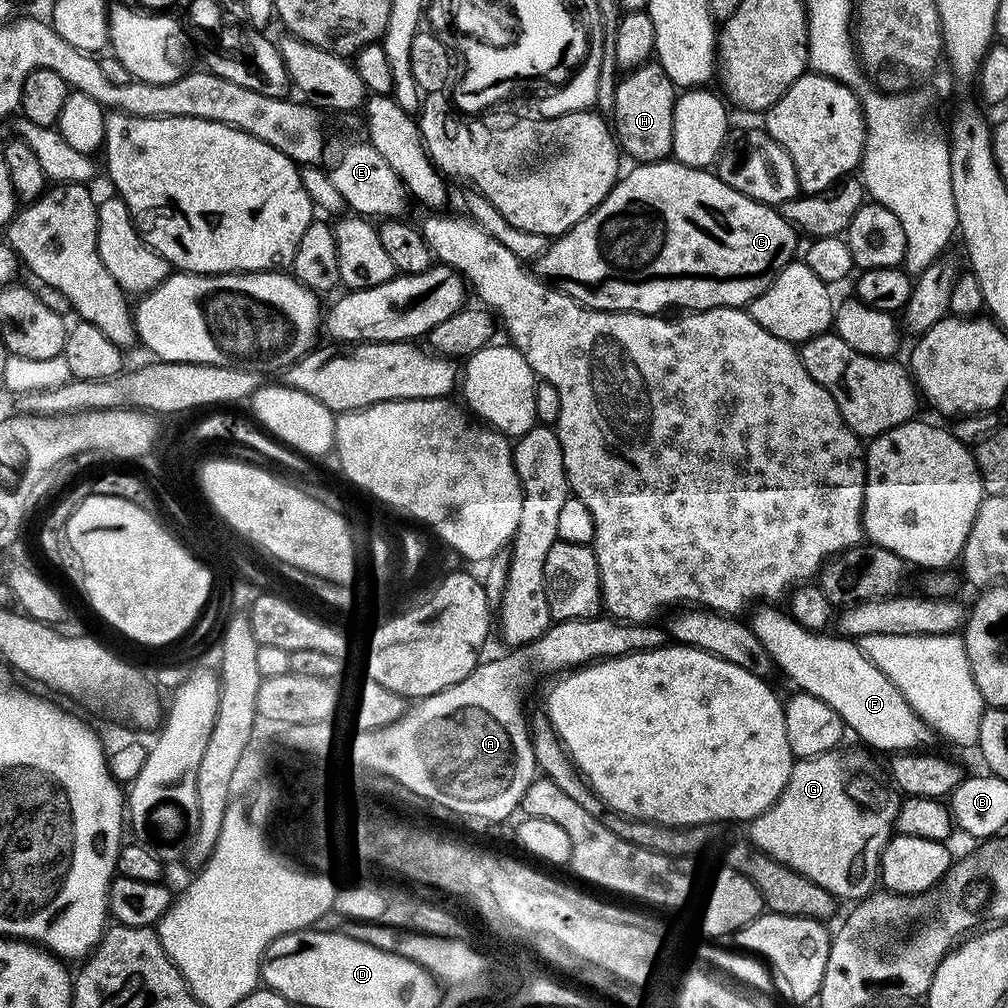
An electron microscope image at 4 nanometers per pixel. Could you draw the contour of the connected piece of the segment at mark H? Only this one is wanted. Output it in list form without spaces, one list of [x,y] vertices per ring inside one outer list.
[[[646,62],[624,75],[616,84],[615,110],[612,113],[619,147],[625,155],[628,153],[634,157],[637,163],[655,163],[657,160],[665,159],[672,150],[672,103],[676,97],[675,84],[658,62]]]

